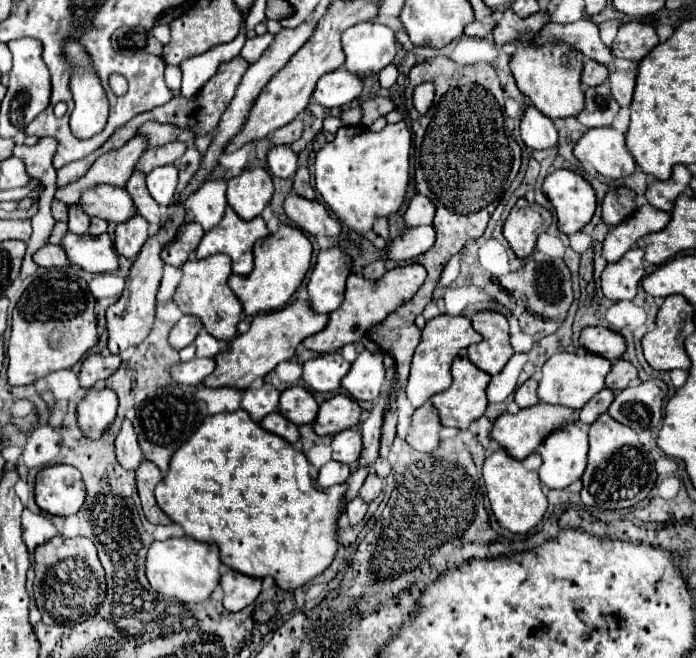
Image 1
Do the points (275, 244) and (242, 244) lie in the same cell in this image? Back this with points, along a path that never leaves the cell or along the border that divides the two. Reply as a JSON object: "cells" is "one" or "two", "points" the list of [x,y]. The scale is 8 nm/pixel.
{"cells":"two","points":[[233,274],[246,276],[252,272],[252,269],[254,268],[254,245],[260,239],[265,239],[266,237],[269,237],[271,234]]}

